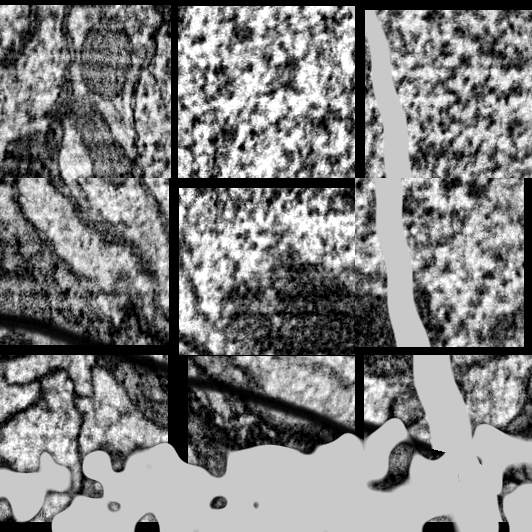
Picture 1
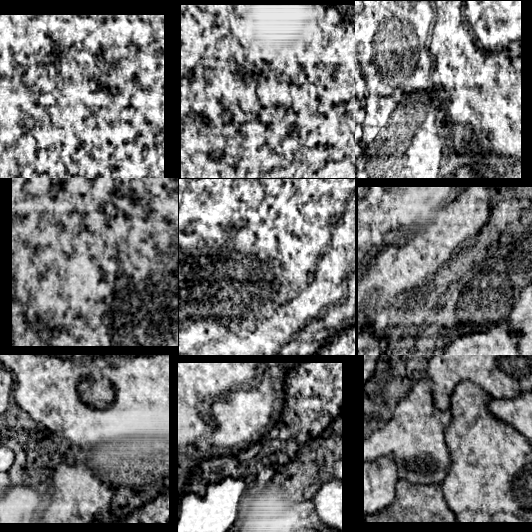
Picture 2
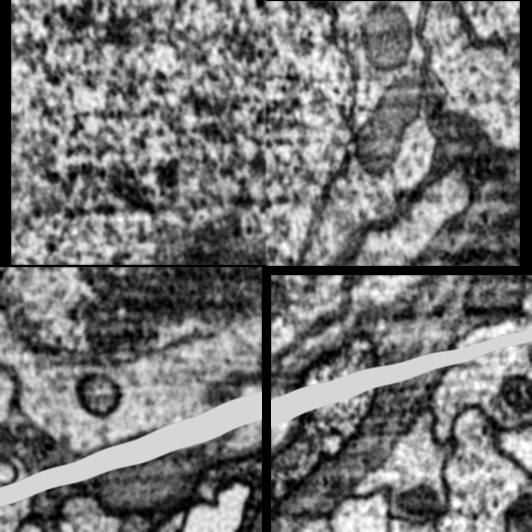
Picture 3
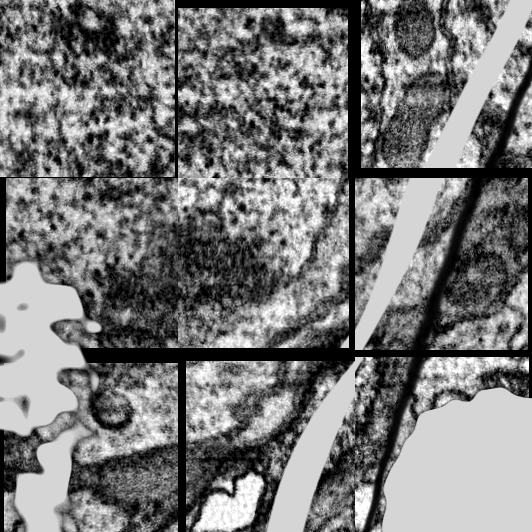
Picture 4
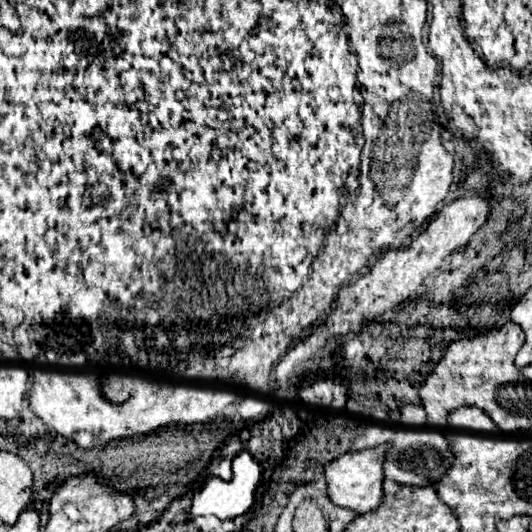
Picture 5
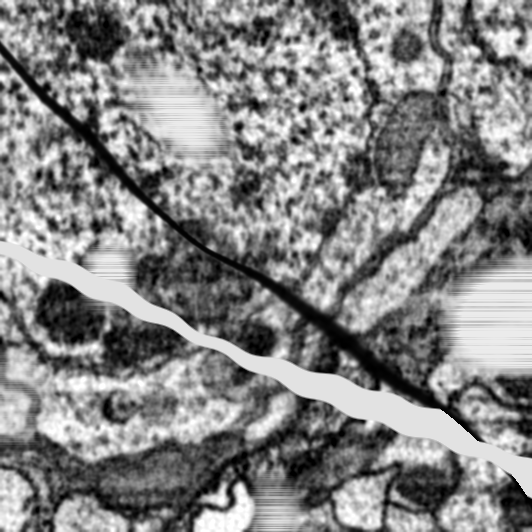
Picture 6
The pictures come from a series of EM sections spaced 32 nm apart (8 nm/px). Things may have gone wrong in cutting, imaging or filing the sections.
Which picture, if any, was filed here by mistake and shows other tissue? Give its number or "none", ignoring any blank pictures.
none

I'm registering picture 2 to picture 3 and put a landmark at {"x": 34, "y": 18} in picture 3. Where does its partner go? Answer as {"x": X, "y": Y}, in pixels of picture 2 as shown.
{"x": 18, "y": 39}

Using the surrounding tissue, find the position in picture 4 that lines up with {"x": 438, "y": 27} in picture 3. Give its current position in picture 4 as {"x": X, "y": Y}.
{"x": 460, "y": 18}

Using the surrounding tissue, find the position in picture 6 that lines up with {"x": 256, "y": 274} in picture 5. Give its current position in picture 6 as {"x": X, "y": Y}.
{"x": 258, "y": 259}

